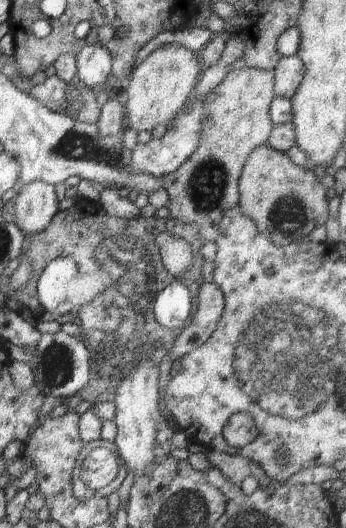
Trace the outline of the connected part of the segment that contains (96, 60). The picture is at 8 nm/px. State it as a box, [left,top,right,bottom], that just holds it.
[76,44,111,91]

